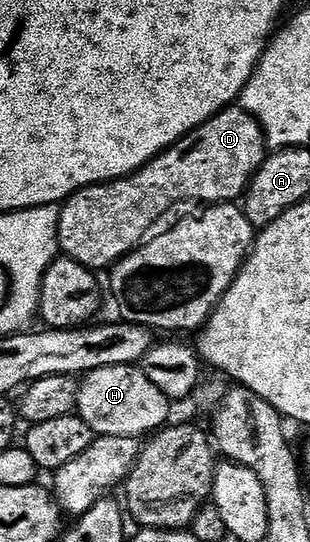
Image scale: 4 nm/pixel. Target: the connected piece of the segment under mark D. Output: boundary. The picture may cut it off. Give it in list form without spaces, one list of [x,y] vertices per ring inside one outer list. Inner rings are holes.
[[[239,106],[227,107],[129,176],[80,188],[74,196],[64,201],[59,214],[60,251],[88,268],[108,270],[139,247],[146,239],[145,231],[172,204],[181,204],[184,200],[206,200],[204,203],[212,206],[240,201],[249,187],[249,179],[257,173],[266,155],[265,135],[257,119]]]

